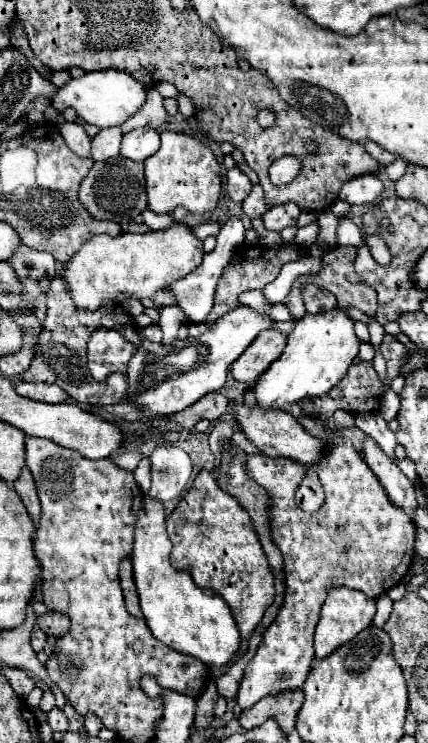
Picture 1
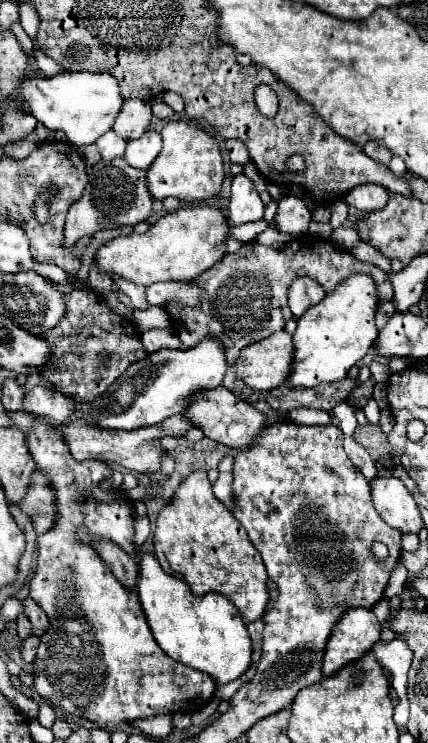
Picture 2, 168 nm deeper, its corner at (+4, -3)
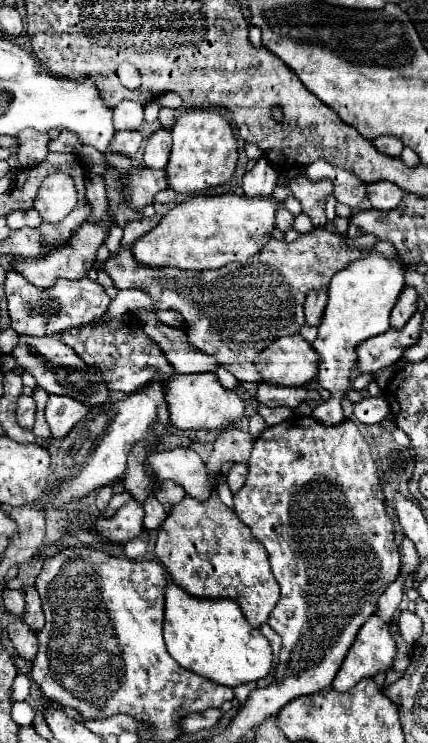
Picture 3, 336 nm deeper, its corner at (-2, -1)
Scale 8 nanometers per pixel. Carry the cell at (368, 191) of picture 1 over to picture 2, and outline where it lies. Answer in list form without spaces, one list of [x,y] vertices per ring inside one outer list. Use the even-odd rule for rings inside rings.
[[[358,185],[352,191],[346,193],[344,201],[360,211],[376,211],[382,209],[388,203],[388,189],[384,189],[382,185]]]

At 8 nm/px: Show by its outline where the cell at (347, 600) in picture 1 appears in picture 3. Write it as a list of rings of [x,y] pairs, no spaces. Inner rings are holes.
[[[374,613],[358,631],[348,655],[332,681],[336,691],[348,691],[362,677],[374,677],[382,669],[390,669],[396,657],[396,643],[388,625]]]

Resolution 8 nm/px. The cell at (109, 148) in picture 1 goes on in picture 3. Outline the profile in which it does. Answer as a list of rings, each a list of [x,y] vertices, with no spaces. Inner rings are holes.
[[[116,131],[110,141],[110,149],[114,153],[134,157],[134,153],[140,149],[140,143],[142,143],[142,135],[138,131]]]

